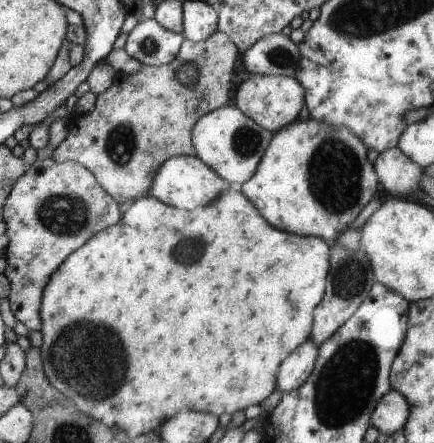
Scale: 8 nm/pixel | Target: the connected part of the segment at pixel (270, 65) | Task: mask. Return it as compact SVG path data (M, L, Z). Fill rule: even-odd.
M282 32L262 37L243 52L243 63L252 74L294 76L302 53Z

